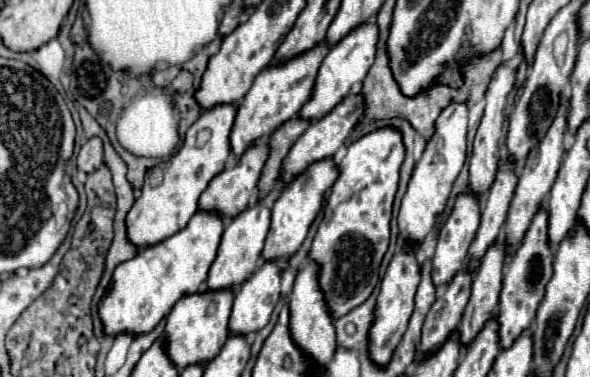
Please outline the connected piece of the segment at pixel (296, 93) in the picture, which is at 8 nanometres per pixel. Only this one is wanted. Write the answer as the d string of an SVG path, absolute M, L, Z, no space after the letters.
M322 43L310 51L294 57L292 61L286 61L280 65L270 65L262 73L258 73L258 77L254 79L244 101L236 109L236 119L234 119L234 125L230 131L230 149L232 149L234 159L240 159L242 153L252 143L256 143L258 139L270 137L274 133L274 129L278 129L282 123L286 123L288 119L298 115L300 107L310 99L318 67L320 67L322 59L326 57L326 53L328 53L328 45Z

